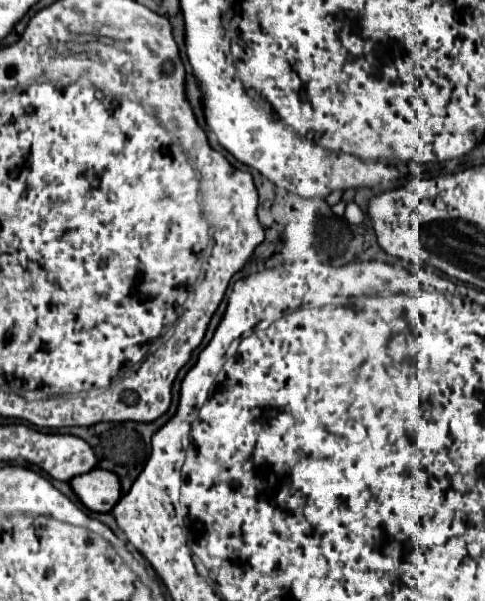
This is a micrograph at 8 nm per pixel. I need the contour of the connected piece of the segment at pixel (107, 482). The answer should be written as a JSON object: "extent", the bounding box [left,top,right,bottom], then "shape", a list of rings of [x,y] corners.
{"extent":[70,469,120,513],"shape":[[[92,469],[86,475],[78,475],[70,481],[72,489],[80,497],[80,501],[98,513],[108,513],[120,499],[120,485],[118,475],[106,469]]]}

